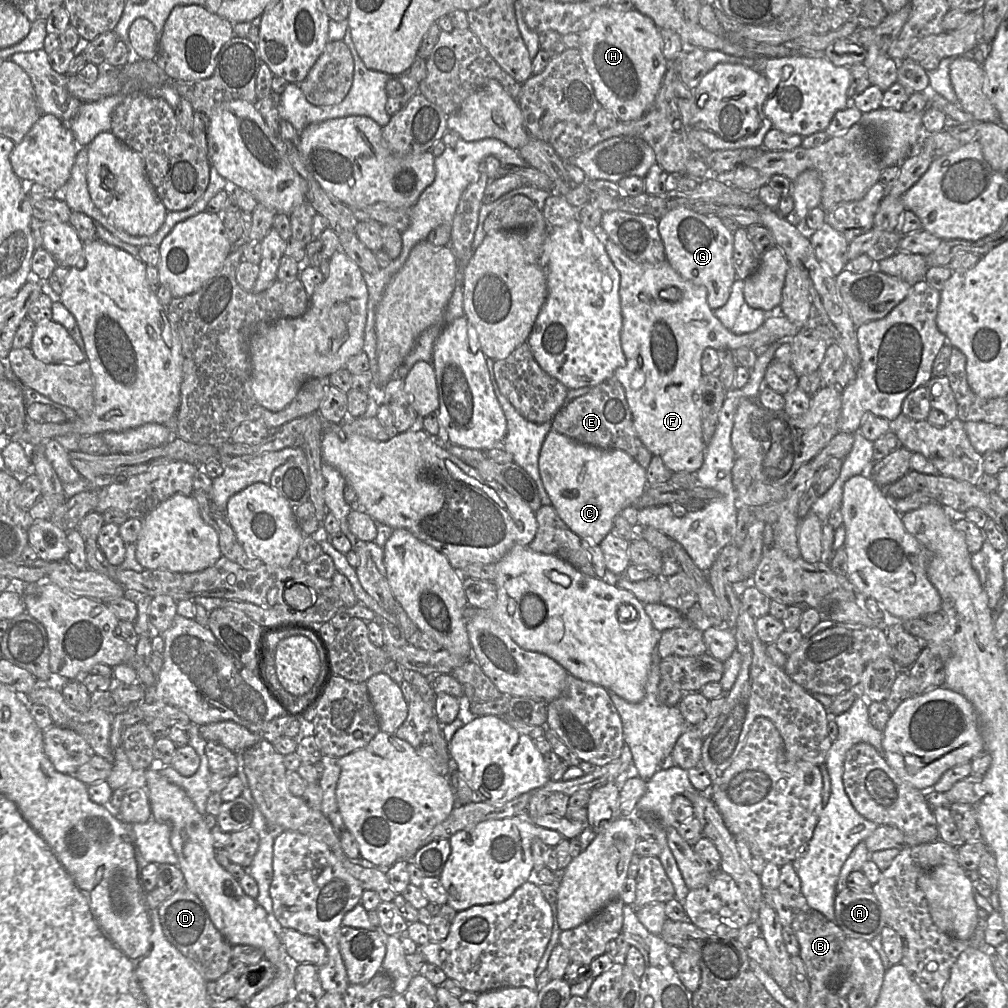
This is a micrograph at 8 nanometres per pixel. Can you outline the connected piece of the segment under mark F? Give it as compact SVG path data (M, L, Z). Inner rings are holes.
M602 227L599 230L594 229L594 231L595 234L599 237L599 239L603 242L608 256L620 273L619 295L621 300L621 310L623 317L621 345L626 357L626 364L625 366L616 369L614 377L619 380L619 382L623 385L625 389L626 399L632 412L636 432L643 444L648 448L648 450L654 456L661 457L666 467L672 472L687 472L695 474L703 464L705 452L705 444L702 438L702 378L704 373L701 368L701 356L703 351L706 348L713 348L717 351L734 351L740 348L747 348L754 351L756 349L764 349L765 347L771 345L774 342L780 342L781 345L776 349L774 353L774 360L791 365L792 347L790 343L792 343L793 337L801 330L801 327L789 321L784 315L781 315L768 318L756 331L752 333L743 335L734 334L729 331L713 314L713 310L711 309L707 301L707 290L704 286L696 285L691 281L688 281L681 277L666 260L660 264L655 265L636 262L626 256L622 252L622 250L608 238L607 234L602 230Z

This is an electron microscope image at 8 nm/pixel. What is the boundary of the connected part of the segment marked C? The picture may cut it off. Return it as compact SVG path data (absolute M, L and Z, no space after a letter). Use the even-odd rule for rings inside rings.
M550 431L542 444L539 472L542 485L559 517L578 536L592 539L597 545L611 531L614 517L633 505L648 487L646 469L625 451L585 445L556 431Z

